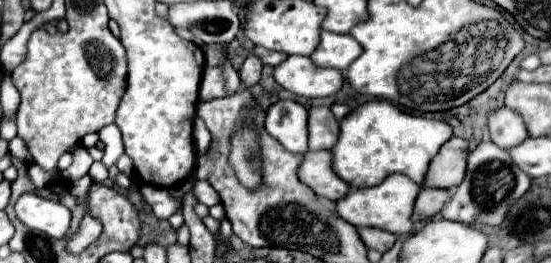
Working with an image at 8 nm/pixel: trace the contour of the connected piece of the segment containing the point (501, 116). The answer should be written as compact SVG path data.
M500 106L488 114L488 130L492 142L500 148L516 146L516 142L524 142L524 138L528 138L524 120L508 106Z

